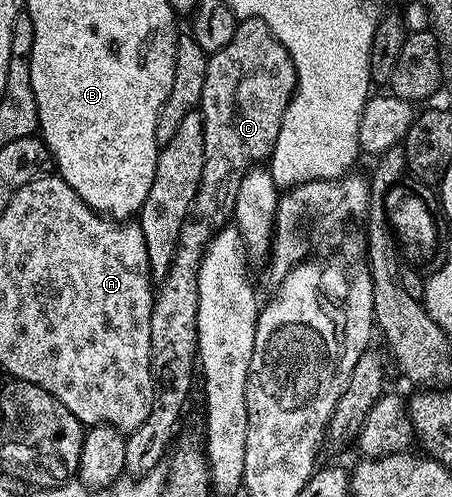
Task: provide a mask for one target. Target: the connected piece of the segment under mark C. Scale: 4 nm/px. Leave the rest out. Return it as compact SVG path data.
M240 19L236 24L236 32L234 37L230 41L230 45L226 45L222 49L211 52L208 57L208 68L206 69L206 85L202 85L202 97L200 98L199 112L200 116L204 119L204 144L206 145L206 153L204 154L204 164L202 165L202 181L198 185L198 193L196 194L196 200L192 206L192 213L187 223L182 225L182 233L178 237L178 249L174 253L174 261L170 265L170 269L164 278L159 282L159 285L155 288L154 298L152 300L152 316L150 317L150 353L152 354L152 379L156 383L156 398L152 405L152 412L150 417L146 417L146 421L142 421L142 425L138 429L127 432L124 444L126 445L126 461L124 470L129 476L139 477L145 475L148 471L157 470L159 463L165 458L164 446L167 445L168 441L172 437L172 426L180 419L180 406L184 403L184 391L183 387L187 385L192 379L192 371L194 375L194 360L197 358L196 354L196 318L198 317L198 269L200 268L200 262L204 256L204 249L208 246L208 242L211 241L213 235L220 230L221 227L225 226L232 219L232 210L234 209L234 201L236 200L236 194L238 193L238 185L242 181L244 172L249 167L253 166L254 161L264 161L269 158L274 149L274 141L278 141L278 129L282 125L282 117L286 113L288 103L292 99L292 94L296 92L296 70L290 57L288 56L288 50L280 44L275 37L272 36L272 32L268 30L268 26L265 25L260 19Z

